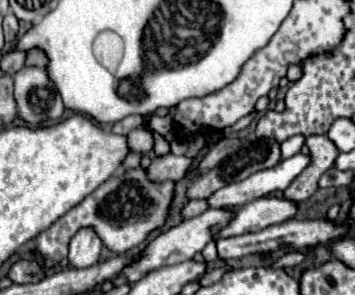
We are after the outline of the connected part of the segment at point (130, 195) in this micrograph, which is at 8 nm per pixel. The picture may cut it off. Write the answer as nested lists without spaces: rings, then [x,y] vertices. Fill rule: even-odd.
[[[141,166],[135,170],[113,174],[93,194],[89,194],[81,204],[71,208],[51,228],[47,228],[35,238],[37,250],[45,258],[45,266],[49,268],[53,264],[59,264],[61,258],[67,256],[67,246],[69,246],[71,236],[83,226],[93,226],[99,238],[103,240],[103,244],[115,254],[121,254],[121,252],[127,252],[139,246],[151,230],[163,226],[171,198],[173,198],[173,186],[175,186],[173,182],[163,182],[163,184],[149,182]]]

